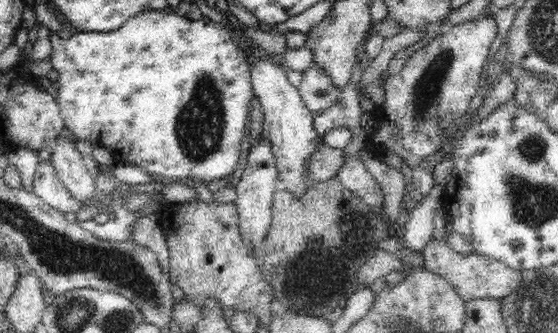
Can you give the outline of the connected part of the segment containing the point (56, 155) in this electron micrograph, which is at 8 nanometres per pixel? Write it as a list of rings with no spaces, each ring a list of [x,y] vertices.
[[[58,134],[50,149],[50,162],[69,195],[76,203],[88,203],[97,190],[95,177],[88,160],[78,151],[76,142],[70,142]]]

